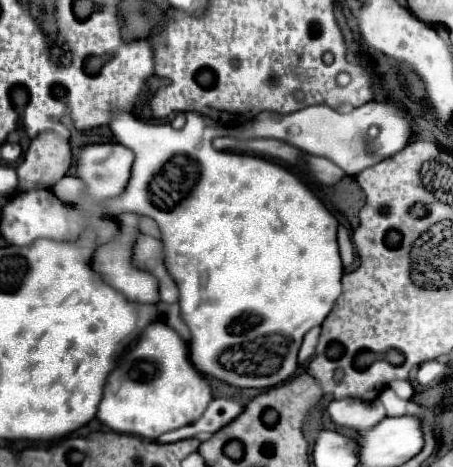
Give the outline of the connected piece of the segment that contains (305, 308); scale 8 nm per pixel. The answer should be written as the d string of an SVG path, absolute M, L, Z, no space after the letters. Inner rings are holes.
M114 110L108 126L114 138L134 152L136 160L132 164L132 174L124 192L114 198L108 198L104 202L104 208L110 210L114 216L122 212L136 212L156 220L164 246L164 266L178 286L180 316L192 334L190 360L194 368L206 376L212 376L238 388L270 388L284 382L288 376L294 374L298 366L298 348L302 344L302 336L310 328L322 324L322 320L332 310L336 298L342 294L342 260L336 244L338 220L312 194L312 190L304 186L286 168L258 156L244 156L242 166L242 154L214 150L212 140L220 135L227 135L228 128L210 116L200 112L188 112L186 126L182 130L174 130L170 124L150 124L138 120L134 114L128 114L124 110ZM176 154L184 154L196 160L200 164L200 178L196 180L188 196L182 198L172 210L156 210L156 206L148 200L148 184L162 170L168 158ZM268 334L280 334L288 340L288 352L286 356L282 356L282 366L274 370L276 374L258 378L250 370L252 366L238 372L236 366L230 368L226 362L222 362L226 360L224 352L228 348L252 342Z

